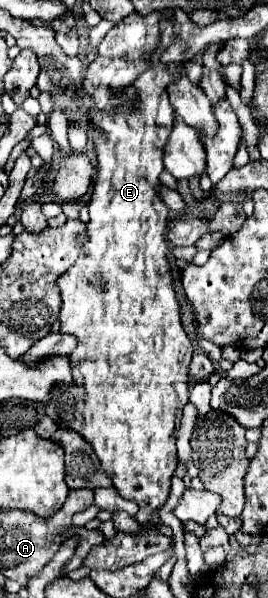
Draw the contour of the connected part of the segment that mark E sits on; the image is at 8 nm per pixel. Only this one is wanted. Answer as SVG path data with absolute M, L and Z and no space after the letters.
M163 21L161 23L161 47L157 49L157 53L153 55L153 63L151 67L133 83L133 87L137 89L139 93L139 105L137 107L131 107L131 105L123 105L123 107L117 107L117 109L111 109L111 111L97 111L93 109L89 113L91 121L93 121L93 127L95 127L95 133L93 133L93 139L95 139L95 151L97 151L97 183L93 187L93 197L89 201L89 215L91 215L91 221L87 223L87 235L89 235L89 241L81 247L81 259L75 261L75 265L65 273L61 275L61 279L57 281L59 289L61 289L61 313L59 313L59 321L61 321L61 333L71 333L77 337L77 347L75 351L69 355L69 363L71 363L71 375L73 375L73 385L77 389L53 389L51 391L51 399L49 403L45 405L45 413L57 423L57 427L63 427L63 429L73 429L77 431L79 435L83 435L83 439L87 439L87 443L91 443L103 471L107 471L107 477L113 481L113 487L121 493L121 497L125 499L131 499L139 505L139 511L135 515L135 521L141 525L141 527L147 527L151 523L151 515L153 511L159 511L167 497L169 497L169 491L171 491L171 477L175 473L175 467L179 463L177 459L177 449L175 449L175 433L179 429L179 423L181 423L181 413L183 413L183 407L187 405L189 401L189 375L187 375L187 367L191 363L191 355L193 355L193 345L187 337L187 333L183 331L181 327L181 321L179 321L179 301L177 301L177 293L173 289L173 275L171 275L171 267L167 263L167 241L165 241L165 231L167 231L167 215L169 215L169 209L167 205L163 203L163 199L159 197L159 191L157 191L157 185L161 185L159 181L159 173L163 171L163 163L161 163L161 157L163 157L163 145L171 133L171 127L173 127L173 117L175 117L175 111L167 99L167 83L175 81L179 77L179 73L171 75L167 65L163 65L159 61L159 55L163 53L165 47L169 47L171 43L175 41L175 35L173 35L173 23L171 21Z

